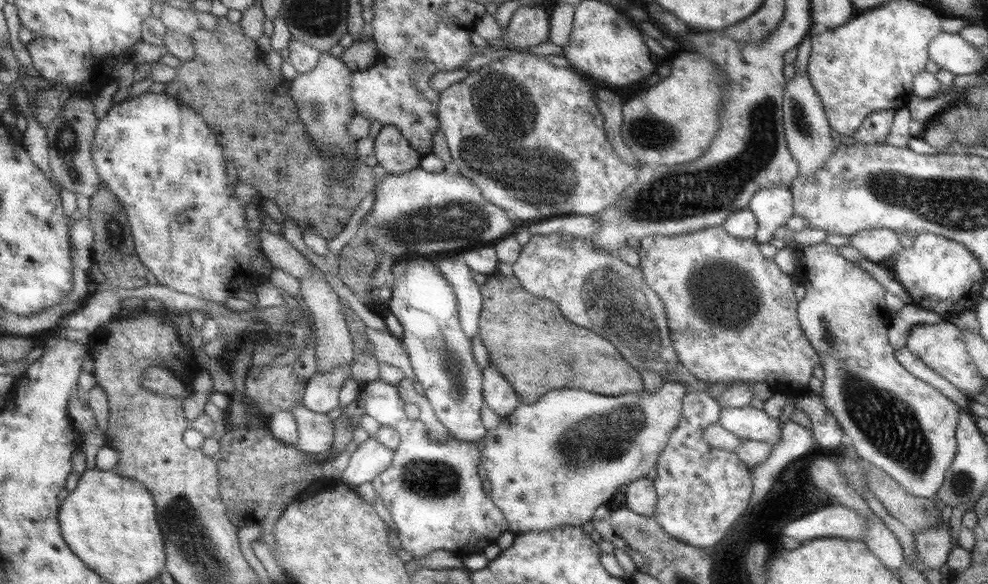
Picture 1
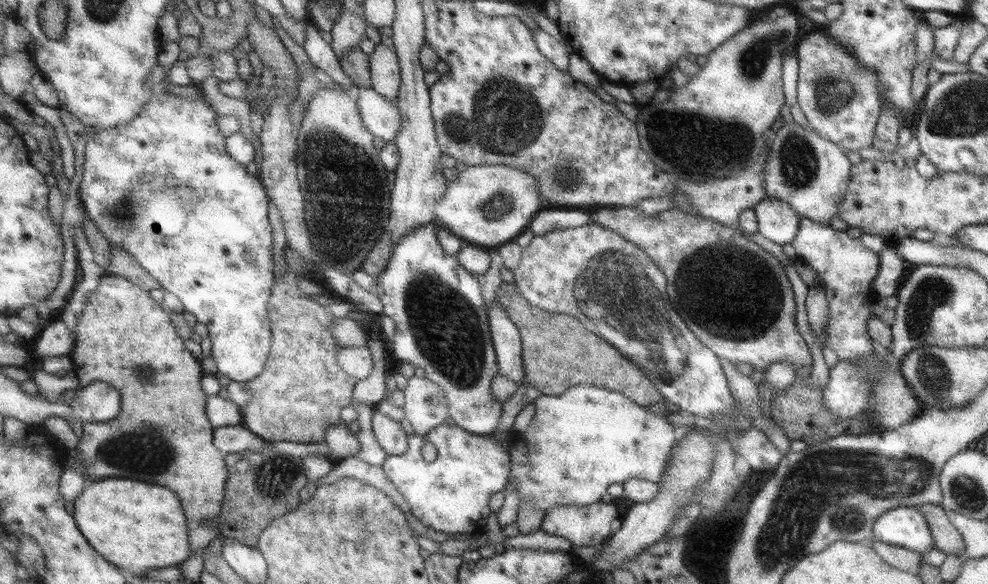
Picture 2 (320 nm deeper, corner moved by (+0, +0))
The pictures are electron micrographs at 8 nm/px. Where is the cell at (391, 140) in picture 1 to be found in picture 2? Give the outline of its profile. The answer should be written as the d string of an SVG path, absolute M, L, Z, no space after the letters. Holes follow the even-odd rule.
M382 42L371 55L374 89L392 102L400 100L403 84L402 64L396 46Z

